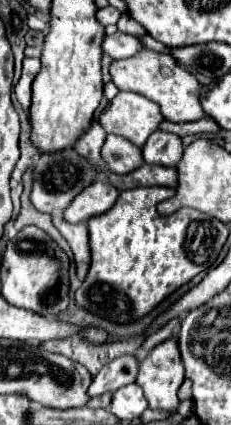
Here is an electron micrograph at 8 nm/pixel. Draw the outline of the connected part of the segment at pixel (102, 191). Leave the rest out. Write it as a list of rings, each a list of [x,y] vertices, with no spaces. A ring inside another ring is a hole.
[[[95,180],[79,196],[75,196],[75,200],[65,208],[63,218],[71,224],[85,222],[91,216],[107,212],[115,204],[117,196],[119,196],[117,188],[113,188],[111,184],[103,184],[103,182]]]

